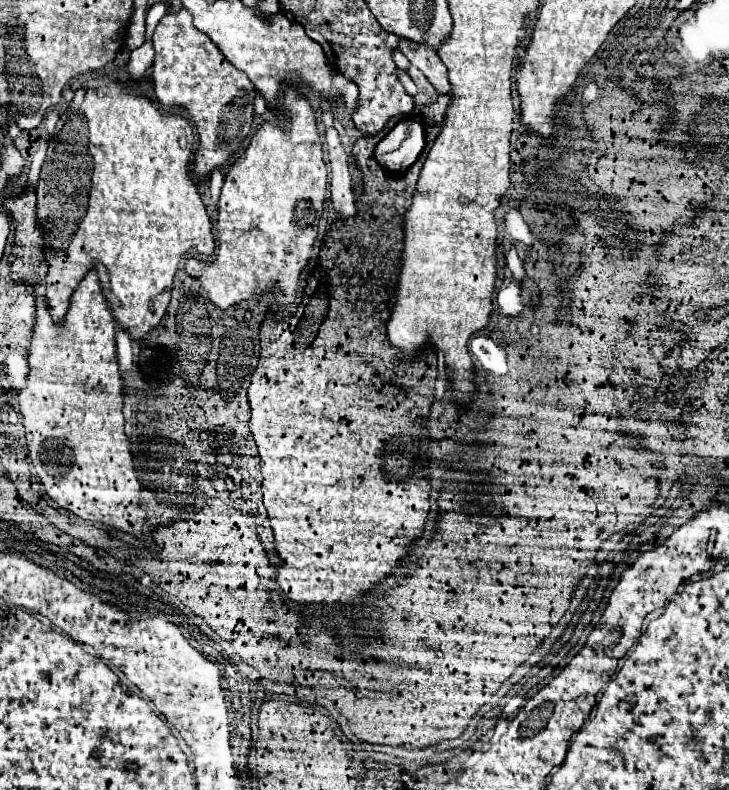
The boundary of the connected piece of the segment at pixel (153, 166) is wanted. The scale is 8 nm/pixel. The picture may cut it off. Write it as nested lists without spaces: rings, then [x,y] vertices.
[[[111,83],[105,89],[99,91],[77,91],[73,95],[73,101],[69,103],[69,109],[65,109],[65,113],[59,117],[55,131],[49,139],[49,147],[47,147],[47,159],[43,163],[41,169],[41,179],[37,183],[37,227],[43,233],[45,239],[45,261],[49,265],[47,277],[45,277],[45,285],[47,285],[47,307],[51,313],[51,319],[61,325],[63,317],[69,309],[69,301],[71,295],[75,293],[77,285],[81,283],[81,279],[95,269],[99,275],[99,285],[103,289],[105,301],[111,309],[113,319],[117,321],[117,325],[121,329],[125,329],[131,339],[135,341],[143,341],[151,329],[157,327],[157,323],[161,321],[161,317],[165,315],[165,309],[169,305],[171,299],[171,287],[173,287],[173,277],[177,271],[177,265],[183,257],[193,257],[193,255],[211,255],[215,249],[215,241],[213,241],[213,233],[211,233],[211,219],[207,215],[207,209],[203,205],[201,193],[189,173],[189,165],[191,165],[191,147],[195,143],[195,133],[191,129],[191,123],[177,115],[177,113],[163,113],[159,109],[157,103],[149,101],[147,97],[139,95],[139,85],[137,83]]]

